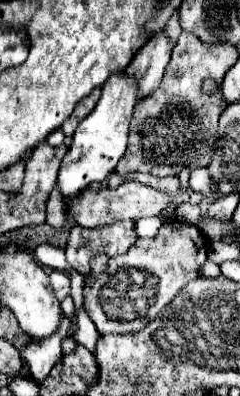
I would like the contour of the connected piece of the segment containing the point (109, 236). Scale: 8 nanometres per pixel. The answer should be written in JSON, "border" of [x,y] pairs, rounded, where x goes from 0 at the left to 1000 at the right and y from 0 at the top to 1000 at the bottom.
{"border":[[[496,558],[404,578],[354,578],[321,568],[296,578],[271,639],[304,679],[329,689],[371,689],[371,659],[354,654],[388,654],[404,639],[438,639],[446,649],[529,639],[563,609],[571,588],[554,558]]]}

